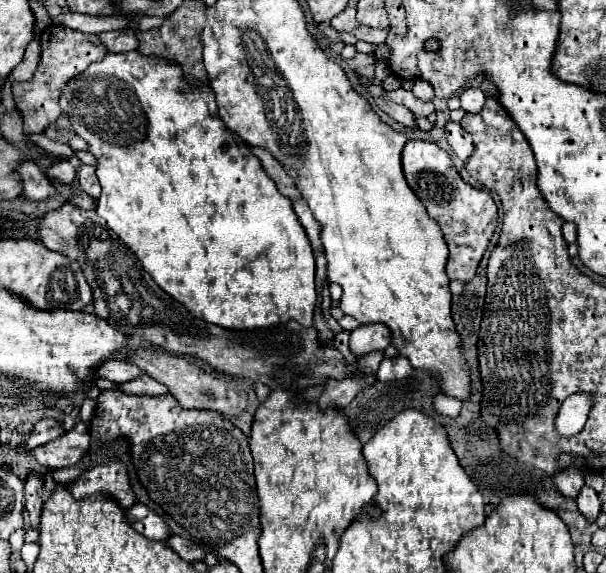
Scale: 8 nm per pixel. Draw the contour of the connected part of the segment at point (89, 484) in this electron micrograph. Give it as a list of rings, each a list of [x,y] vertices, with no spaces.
[[[119,462],[89,468],[81,476],[71,480],[71,494],[75,494],[75,498],[87,498],[87,494],[97,492],[111,494],[111,498],[115,498],[115,502],[119,502],[119,506],[123,508],[131,508],[135,504],[127,470]]]

